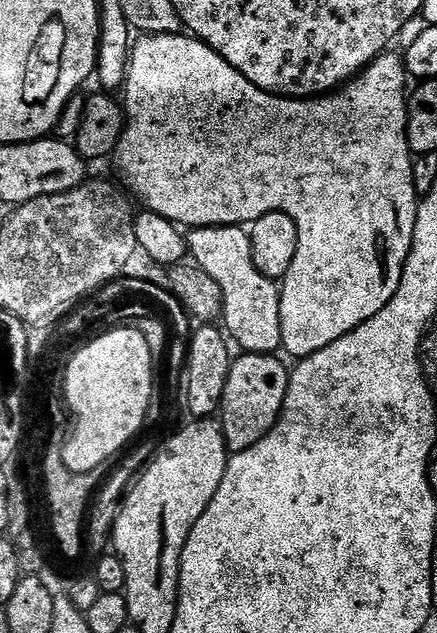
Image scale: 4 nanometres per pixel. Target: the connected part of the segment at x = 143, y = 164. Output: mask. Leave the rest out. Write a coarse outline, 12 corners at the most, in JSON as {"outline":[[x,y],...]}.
{"outline":[[133,43],[119,183],[188,230],[290,214],[280,343],[394,298],[408,75],[264,92]]}

